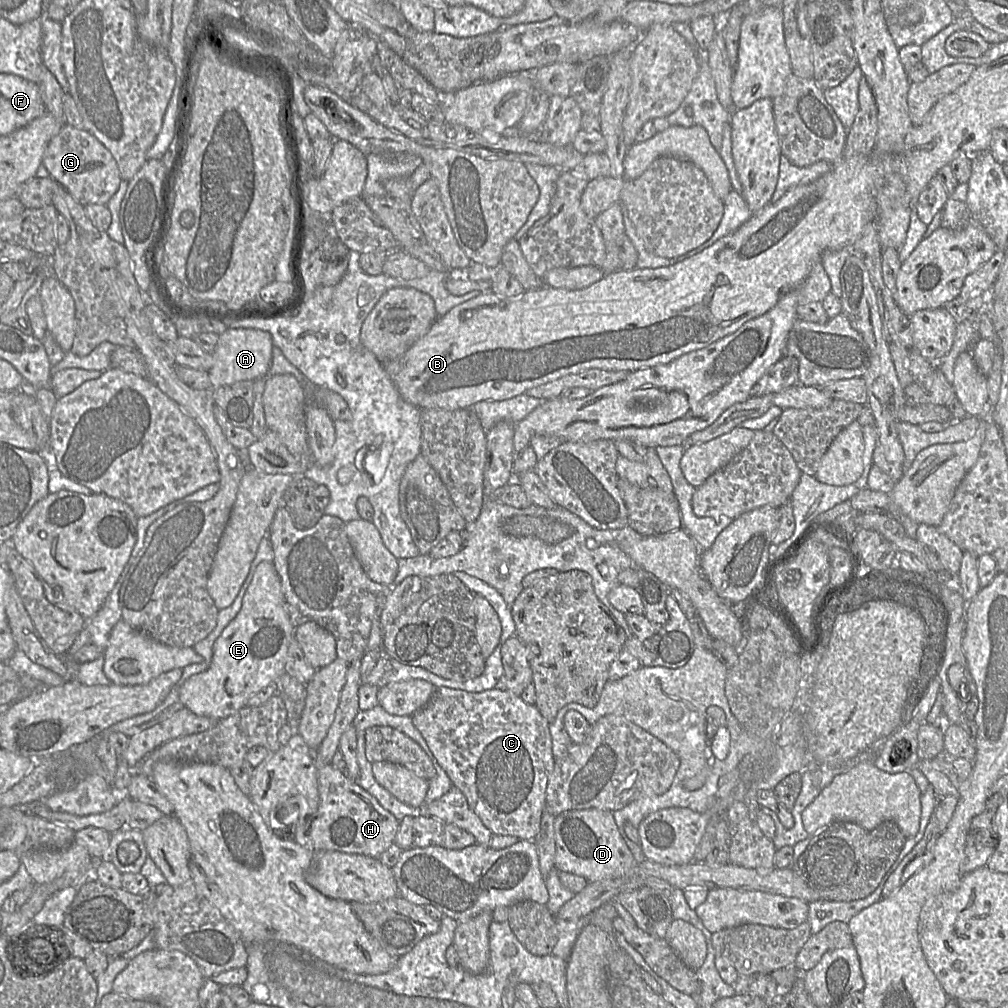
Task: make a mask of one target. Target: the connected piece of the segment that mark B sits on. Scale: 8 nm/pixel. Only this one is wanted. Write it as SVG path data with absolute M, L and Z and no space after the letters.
M873 158L865 164L848 163L842 159L834 164L829 172L814 182L788 190L776 203L770 203L759 212L752 214L749 220L732 234L720 238L700 253L673 265L661 268L619 269L606 274L600 281L580 290L565 290L543 285L536 289L524 291L520 296L510 298L502 298L494 293L481 293L438 317L424 336L411 345L401 356L383 363L384 367L399 394L406 402L420 409L456 410L470 408L475 403L484 400L500 401L509 399L525 393L530 388L586 369L635 371L670 363L684 354L709 346L735 332L745 322L769 311L784 294L798 288L804 282L814 265L822 261L825 251L851 247L861 234L864 226L874 219L877 221L876 194L878 191L878 178L878 165L875 164Z

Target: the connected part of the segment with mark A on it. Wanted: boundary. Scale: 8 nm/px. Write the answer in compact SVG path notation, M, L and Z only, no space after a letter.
M251 328L226 329L219 335L213 353L213 364L209 370L213 390L239 381L266 378L272 361L273 348L269 332Z

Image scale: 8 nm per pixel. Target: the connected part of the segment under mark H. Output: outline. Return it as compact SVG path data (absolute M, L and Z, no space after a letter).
M331 764L318 768L317 773L319 806L311 818L307 816L307 823L304 819L302 820L292 840L312 851L339 851L374 858L379 857L391 844L395 843L400 821L384 809L374 796Z

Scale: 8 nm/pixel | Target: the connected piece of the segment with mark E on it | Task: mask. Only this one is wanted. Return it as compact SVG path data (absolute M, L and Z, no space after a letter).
M262 561L255 569L253 578L244 594L237 616L224 628L213 645L213 654L209 667L188 678L179 686L179 700L185 708L196 715L222 720L247 706L248 700L269 685L276 684L285 674L285 663L290 645L295 640L296 626L292 623L281 581L273 561Z

